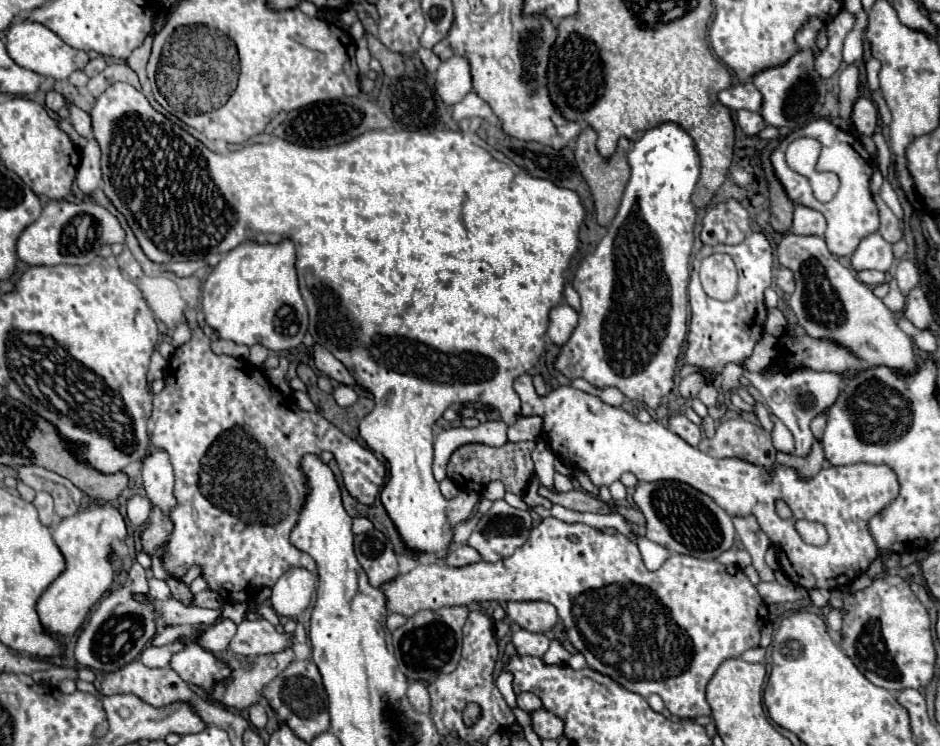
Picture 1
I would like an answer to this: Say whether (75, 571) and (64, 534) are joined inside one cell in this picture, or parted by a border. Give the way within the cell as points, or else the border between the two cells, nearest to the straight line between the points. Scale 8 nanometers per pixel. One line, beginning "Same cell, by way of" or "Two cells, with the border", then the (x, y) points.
Same cell, by way of (68, 553)

